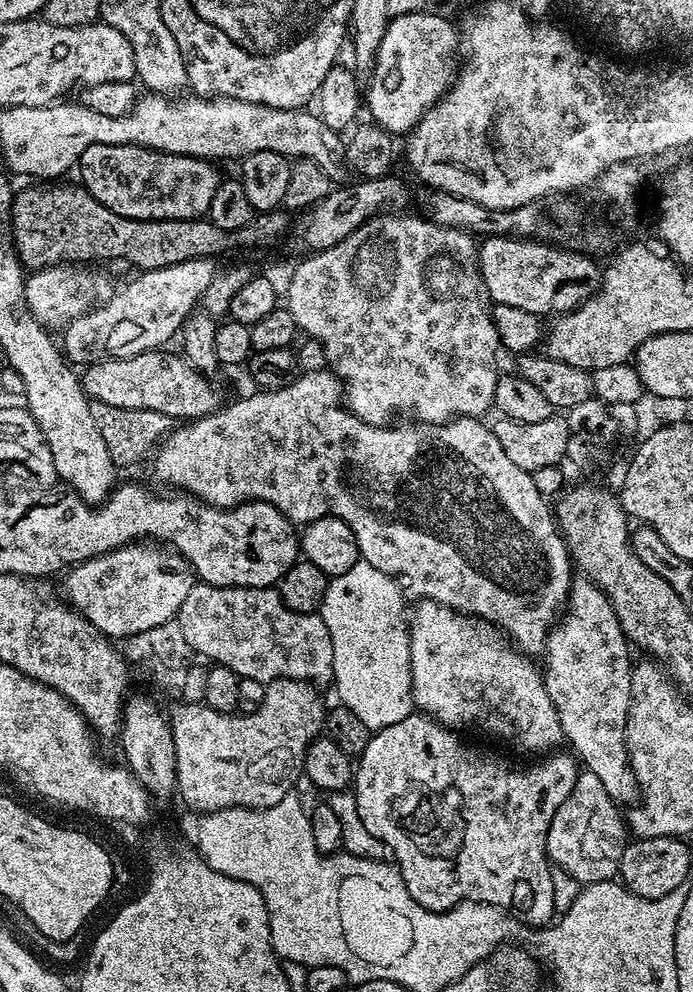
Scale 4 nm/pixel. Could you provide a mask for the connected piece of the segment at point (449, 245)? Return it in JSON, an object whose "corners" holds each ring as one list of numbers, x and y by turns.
{"corners":[[381,214,364,221,362,227,354,230,342,242,333,248,317,251,309,260,298,263,292,270,292,281,286,293,286,307,294,314,297,329,305,337,317,340,324,345,327,363,331,371,343,381,342,396,348,411,362,418,368,424,388,426,393,423,395,412,404,412,407,408,416,408,421,421,447,422,458,416,483,417,484,411,493,407,496,399,496,351,501,351,500,335,496,323,492,320,493,302,484,289,484,279,480,273,480,249,478,240,471,232,460,228,438,226,433,220,420,216,400,216,404,214]]}

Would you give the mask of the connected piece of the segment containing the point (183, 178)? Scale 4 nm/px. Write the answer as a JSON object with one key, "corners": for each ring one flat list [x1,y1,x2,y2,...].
{"corners":[[99,144,98,146,90,146,90,150,86,150,80,155,78,173,80,172,81,178,84,179,81,181,83,187,88,189,89,194,98,202,102,202,102,206,114,210,114,214,119,216,135,220,199,220,207,213,210,202,220,186,222,176,221,173,216,173,216,168,215,163,197,160,194,156,174,156,167,152,155,152,152,148,140,148,136,144]]}

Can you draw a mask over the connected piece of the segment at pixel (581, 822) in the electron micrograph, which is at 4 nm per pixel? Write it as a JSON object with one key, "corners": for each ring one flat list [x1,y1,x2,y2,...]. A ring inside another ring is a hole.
{"corners":[[587,770,581,771,574,782,574,790,564,799,562,806,558,806,558,810,550,822,548,831,549,861,557,869,559,869,558,867,565,868,577,880,577,885,597,884,603,880,611,880,619,873,620,859,629,840,630,832,626,827,625,817,618,805,612,801,610,794,606,792,602,778,598,778,598,774]]}

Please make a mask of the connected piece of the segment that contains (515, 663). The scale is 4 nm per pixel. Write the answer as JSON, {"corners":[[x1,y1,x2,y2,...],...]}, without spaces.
{"corners":[[421,599,419,603,412,612,412,624,410,620,407,625,413,705,446,728,485,732,524,752,548,754,559,749,556,747,566,740,562,722,548,693,545,673,536,669,532,661,535,659,513,647,509,637,487,620,458,612,433,600]]}

